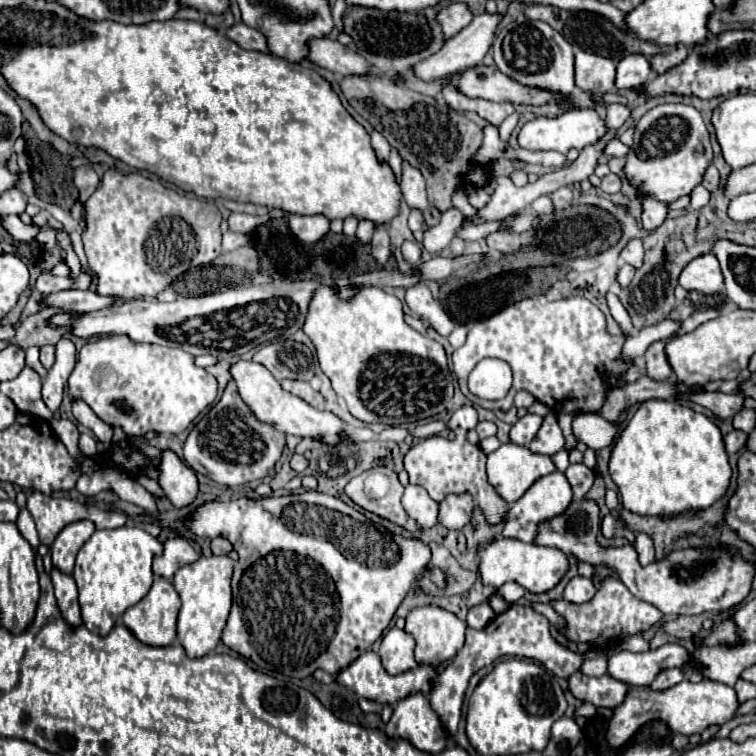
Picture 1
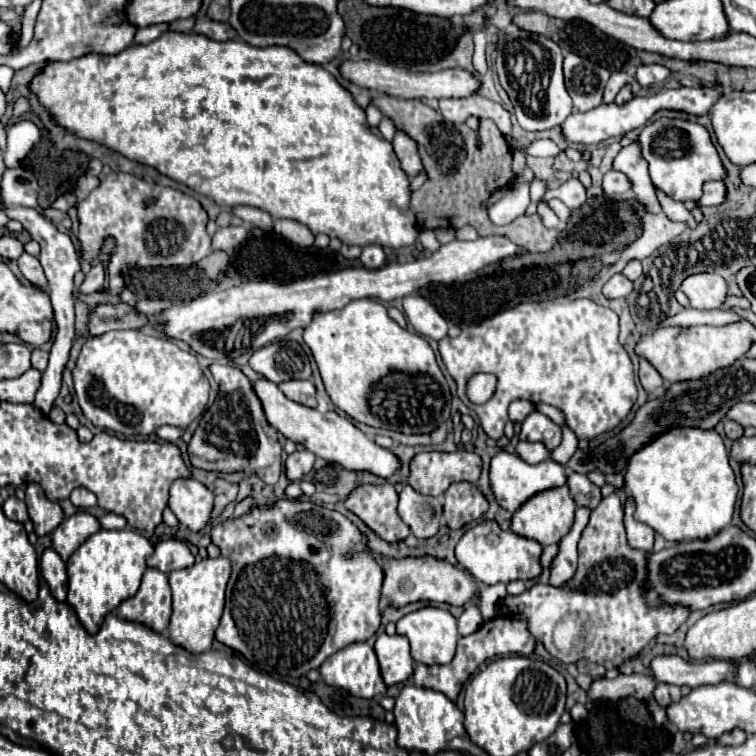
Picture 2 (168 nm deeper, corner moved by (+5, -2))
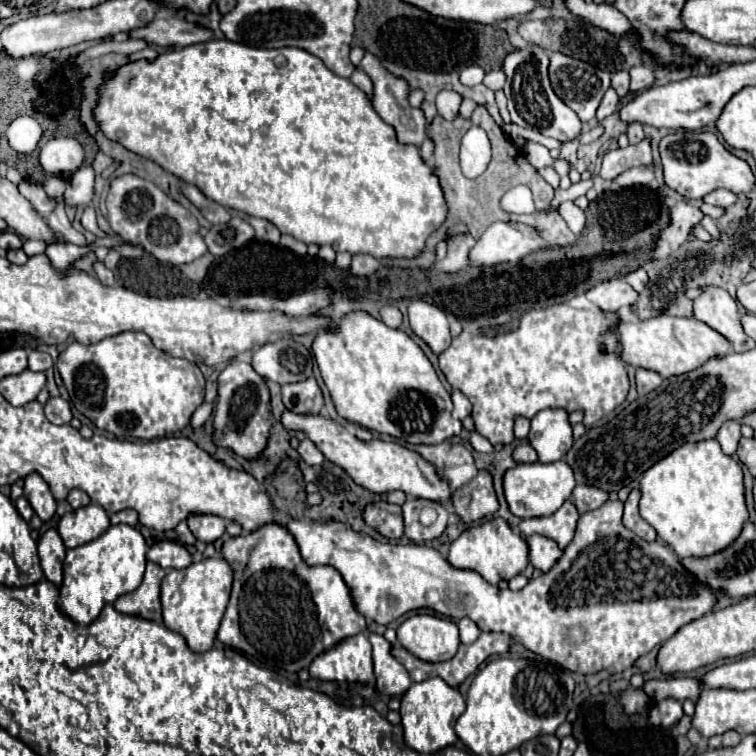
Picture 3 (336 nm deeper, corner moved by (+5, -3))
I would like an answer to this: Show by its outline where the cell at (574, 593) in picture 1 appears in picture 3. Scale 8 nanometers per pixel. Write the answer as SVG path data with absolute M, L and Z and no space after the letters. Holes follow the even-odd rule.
M533 535L527 539L529 543L529 561L535 565L535 569L541 569L543 573L551 571L551 567L563 557L563 549L553 539Z

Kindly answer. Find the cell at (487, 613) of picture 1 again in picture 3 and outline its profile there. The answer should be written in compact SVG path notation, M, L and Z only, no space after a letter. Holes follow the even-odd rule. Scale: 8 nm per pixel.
M463 617L463 619L459 619L459 635L461 635L461 643L473 643L477 637L479 637L479 627L471 621L471 619L467 619L467 617Z

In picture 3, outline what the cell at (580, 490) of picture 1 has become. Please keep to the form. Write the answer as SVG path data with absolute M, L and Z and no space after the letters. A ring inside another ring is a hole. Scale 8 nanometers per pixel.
M577 485L575 491L573 491L573 495L571 495L571 499L577 505L579 513L587 513L587 511L599 509L609 499L609 495L605 491L599 491L599 487Z

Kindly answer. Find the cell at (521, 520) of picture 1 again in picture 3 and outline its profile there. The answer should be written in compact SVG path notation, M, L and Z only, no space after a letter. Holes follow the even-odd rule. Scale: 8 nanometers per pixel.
M567 499L553 515L549 517L531 517L531 519L523 519L519 523L519 531L525 537L531 535L543 535L549 537L553 541L559 543L561 549L565 549L573 535L575 535L575 525L579 519L579 511L577 507Z

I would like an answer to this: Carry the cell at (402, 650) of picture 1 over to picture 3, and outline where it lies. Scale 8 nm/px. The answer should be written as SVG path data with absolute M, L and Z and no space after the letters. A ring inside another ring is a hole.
M369 633L367 637L373 645L373 669L377 691L391 697L403 695L409 689L411 679L407 669L399 663L399 659L391 655L393 645L383 635Z

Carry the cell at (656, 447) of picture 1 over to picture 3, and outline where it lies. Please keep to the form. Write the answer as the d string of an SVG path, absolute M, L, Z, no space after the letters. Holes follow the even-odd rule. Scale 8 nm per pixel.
M717 439L677 447L643 473L639 491L641 517L679 557L713 555L725 549L737 539L747 521L743 471L739 463L721 451Z

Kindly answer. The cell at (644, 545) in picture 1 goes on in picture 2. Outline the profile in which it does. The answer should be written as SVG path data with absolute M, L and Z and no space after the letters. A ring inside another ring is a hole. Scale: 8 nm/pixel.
M629 496L625 500L625 528L627 528L627 540L631 546L635 546L637 550L651 550L653 548L653 536L655 536L655 530L643 522L637 522L633 518L633 512L635 512L635 502L633 498Z

